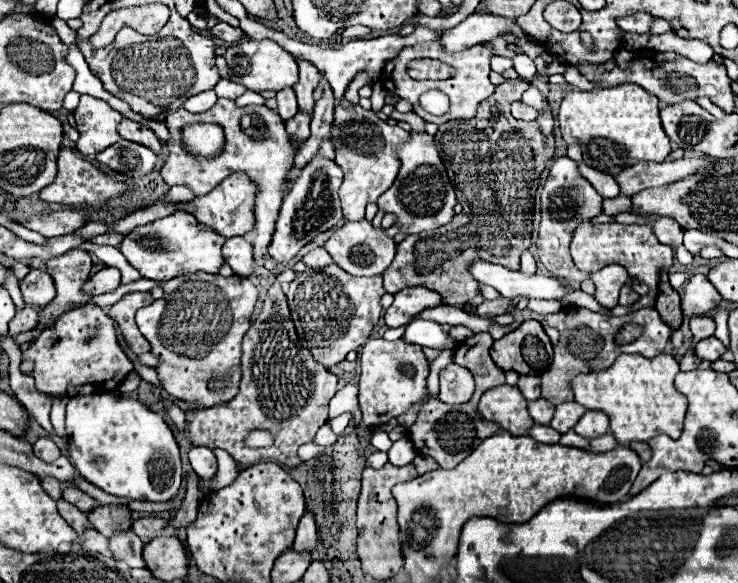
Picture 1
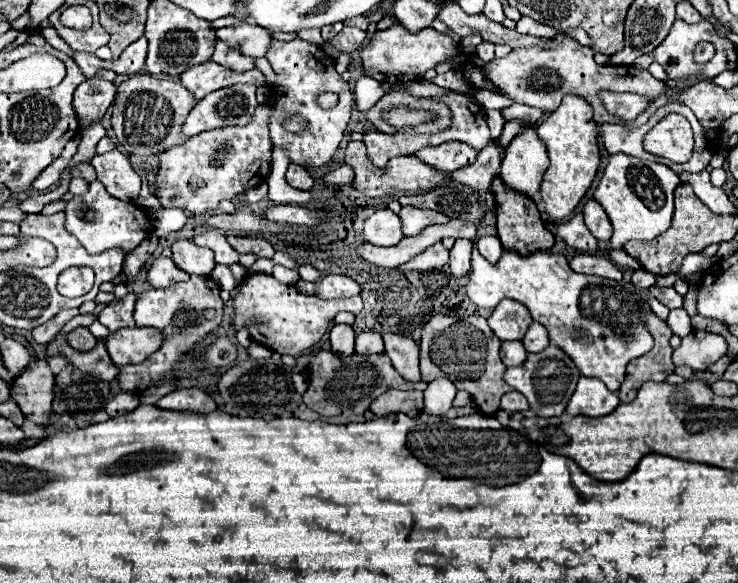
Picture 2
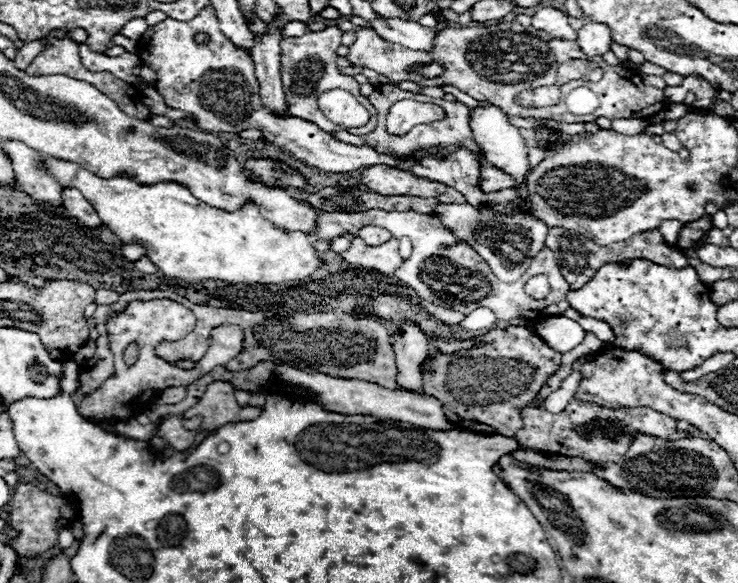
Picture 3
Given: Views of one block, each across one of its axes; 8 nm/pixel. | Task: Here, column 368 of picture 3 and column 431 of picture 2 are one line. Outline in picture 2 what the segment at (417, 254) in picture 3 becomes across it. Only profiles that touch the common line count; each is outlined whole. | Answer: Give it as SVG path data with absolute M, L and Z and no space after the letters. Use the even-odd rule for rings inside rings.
M402 206L398 216L402 220L402 232L404 234L418 234L426 226L444 224L444 222L450 220L448 216L444 216L436 210L420 210L420 208L414 208L414 206Z

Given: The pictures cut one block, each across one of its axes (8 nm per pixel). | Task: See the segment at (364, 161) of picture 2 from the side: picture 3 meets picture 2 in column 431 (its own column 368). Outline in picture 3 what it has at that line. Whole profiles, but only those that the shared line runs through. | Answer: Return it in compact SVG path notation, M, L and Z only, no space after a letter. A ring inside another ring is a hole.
M386 164L366 166L360 176L362 184L372 190L380 192L382 196L418 196L418 198L438 198L446 192L446 184L432 182L426 178L412 176L410 172L390 168Z

